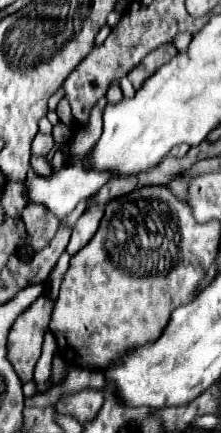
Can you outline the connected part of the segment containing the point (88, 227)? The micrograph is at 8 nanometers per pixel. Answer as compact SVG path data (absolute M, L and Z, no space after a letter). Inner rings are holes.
M91 205L81 217L79 221L75 223L73 227L73 235L71 235L71 241L67 245L67 253L69 255L75 255L79 249L83 249L89 239L95 235L97 227L99 227L99 221L103 217L103 207L101 205Z

